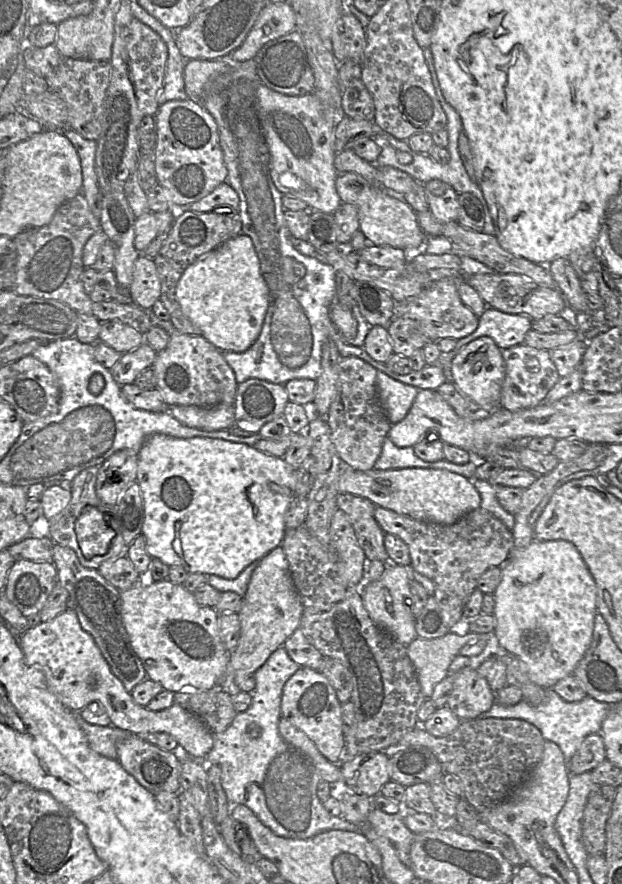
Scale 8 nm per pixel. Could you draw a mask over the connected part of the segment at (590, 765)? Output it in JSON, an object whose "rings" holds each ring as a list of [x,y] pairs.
{"rings":[[[599,733],[586,736],[574,753],[568,772],[571,775],[578,775],[592,771],[606,759],[604,741]]]}

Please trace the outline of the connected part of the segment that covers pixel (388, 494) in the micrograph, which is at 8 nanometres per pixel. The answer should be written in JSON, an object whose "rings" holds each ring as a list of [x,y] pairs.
{"rings":[[[341,461],[337,489],[371,501],[398,514],[415,520],[450,525],[481,505],[481,498],[473,480],[448,471],[431,468],[403,468],[358,471]]]}

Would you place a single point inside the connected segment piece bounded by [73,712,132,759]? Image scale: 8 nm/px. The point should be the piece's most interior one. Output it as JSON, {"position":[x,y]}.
{"position":[103,740]}

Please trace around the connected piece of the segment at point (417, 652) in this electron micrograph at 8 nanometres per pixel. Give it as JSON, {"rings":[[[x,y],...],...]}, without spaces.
{"rings":[[[464,623],[461,629],[454,626],[450,632],[435,639],[417,637],[406,646],[407,654],[414,666],[422,693],[429,699],[434,687],[441,682],[448,673],[452,660],[459,655],[459,650],[468,643],[464,638],[467,629]]]}

